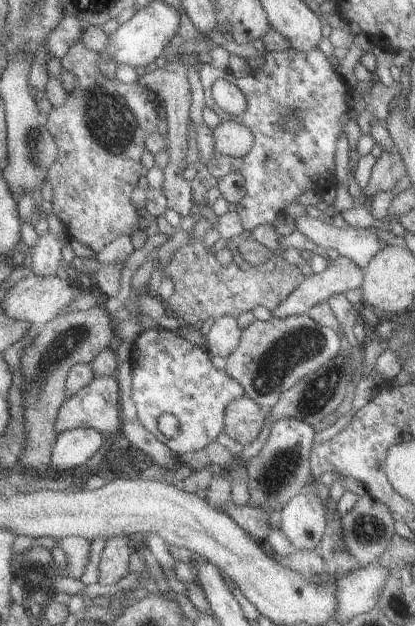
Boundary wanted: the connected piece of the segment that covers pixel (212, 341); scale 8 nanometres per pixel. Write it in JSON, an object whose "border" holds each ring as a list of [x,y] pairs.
{"border":[[[225,315],[214,320],[210,331],[206,333],[205,348],[212,356],[220,355],[226,359],[240,345],[242,331],[236,318]]]}

